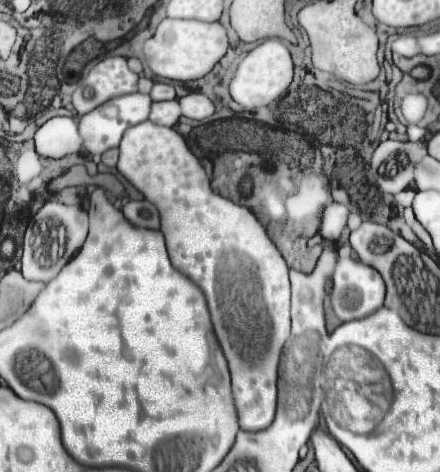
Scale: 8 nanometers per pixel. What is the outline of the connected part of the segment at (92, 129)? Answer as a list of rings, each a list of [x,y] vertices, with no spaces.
[[[130,93],[130,95],[122,95],[122,97],[116,97],[116,99],[110,99],[108,103],[96,107],[94,111],[82,115],[78,119],[78,131],[84,139],[84,147],[90,155],[102,155],[104,151],[112,149],[112,147],[118,147],[120,145],[120,139],[124,135],[124,131],[132,125],[138,125],[142,121],[148,119],[148,113],[150,113],[150,105],[152,105],[152,99],[144,93]]]

